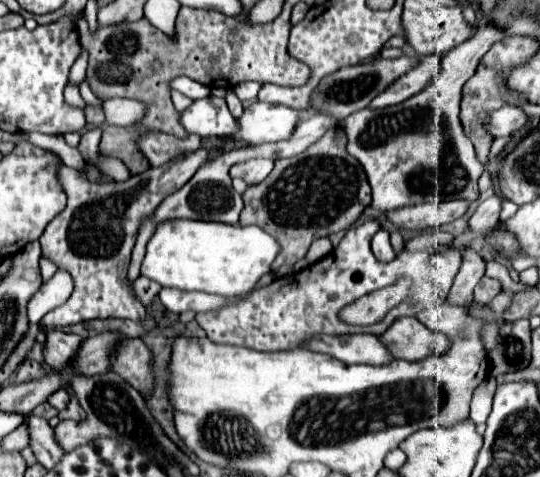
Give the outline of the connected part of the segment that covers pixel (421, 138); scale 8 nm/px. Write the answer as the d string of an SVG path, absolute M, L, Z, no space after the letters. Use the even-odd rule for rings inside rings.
M493 22L479 26L465 44L443 56L439 74L423 92L397 106L383 110L365 108L341 120L349 138L347 150L363 164L373 188L371 208L391 212L437 200L477 200L477 180L483 174L483 166L459 120L461 90L475 74L487 50L505 36L505 30L497 28Z

